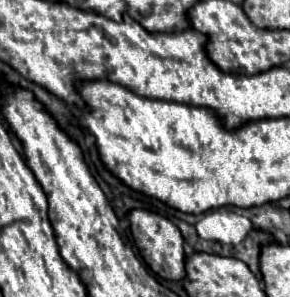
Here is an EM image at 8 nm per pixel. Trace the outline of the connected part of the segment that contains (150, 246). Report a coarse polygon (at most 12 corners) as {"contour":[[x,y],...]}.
{"contour":[[147,209],[129,211],[143,261],[163,279],[185,277],[181,231]]}

